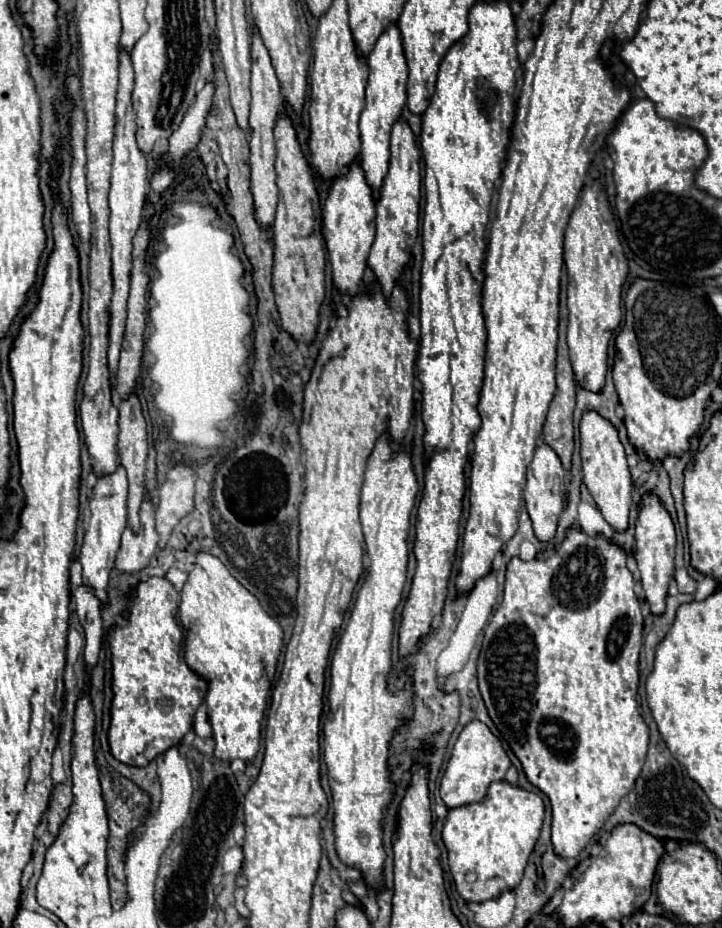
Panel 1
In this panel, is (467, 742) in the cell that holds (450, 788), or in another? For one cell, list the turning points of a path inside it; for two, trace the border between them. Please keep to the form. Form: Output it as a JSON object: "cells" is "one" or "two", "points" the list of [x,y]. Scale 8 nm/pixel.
{"cells":"one","points":[[461,763]]}

